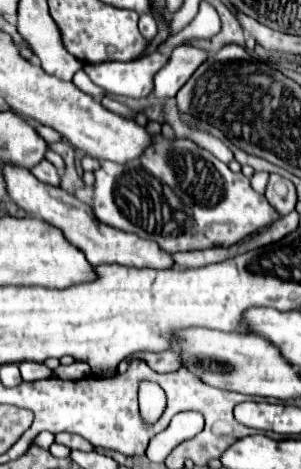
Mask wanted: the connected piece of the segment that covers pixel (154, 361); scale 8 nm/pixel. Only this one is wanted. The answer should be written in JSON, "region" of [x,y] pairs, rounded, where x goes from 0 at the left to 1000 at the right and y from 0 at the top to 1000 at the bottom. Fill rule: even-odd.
{"region":[[[538,748],[538,753],[465,753],[465,757],[439,757],[439,761],[465,761],[485,765],[492,778],[518,791],[585,791],[591,783],[605,783],[605,770],[591,757],[571,757],[571,748]]]}

